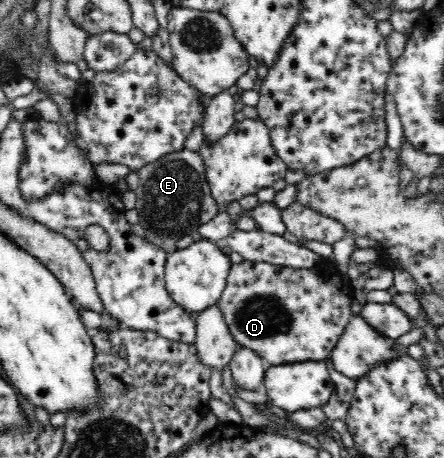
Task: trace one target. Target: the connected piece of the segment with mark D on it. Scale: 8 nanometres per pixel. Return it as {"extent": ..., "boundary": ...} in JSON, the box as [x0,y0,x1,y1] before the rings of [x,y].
{"extent":[217,260,354,366],"boundary":[[[243,260],[231,264],[226,288],[217,302],[223,319],[240,348],[253,350],[269,366],[293,363],[295,361],[325,361],[354,314],[352,296],[343,292],[344,280],[333,274],[325,274],[315,266],[293,268],[268,262]]]}

